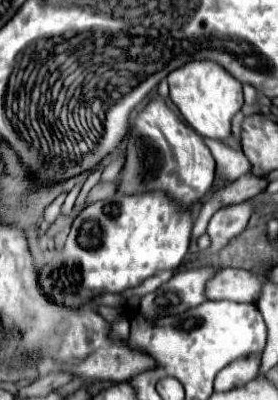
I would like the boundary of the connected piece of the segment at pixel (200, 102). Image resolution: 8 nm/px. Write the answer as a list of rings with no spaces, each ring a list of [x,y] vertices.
[[[192,61],[172,71],[168,75],[168,85],[172,103],[178,107],[190,127],[194,127],[206,139],[226,141],[230,137],[230,121],[242,109],[244,97],[242,83],[236,81],[226,69],[214,61]]]

